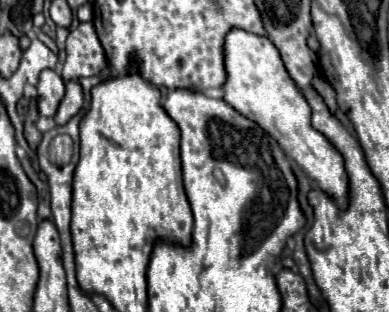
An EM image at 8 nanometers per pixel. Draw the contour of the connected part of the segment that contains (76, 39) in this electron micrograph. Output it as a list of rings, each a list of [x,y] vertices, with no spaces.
[[[82,22],[68,34],[66,54],[68,58],[62,68],[64,80],[100,76],[106,66],[106,56],[92,22]]]

